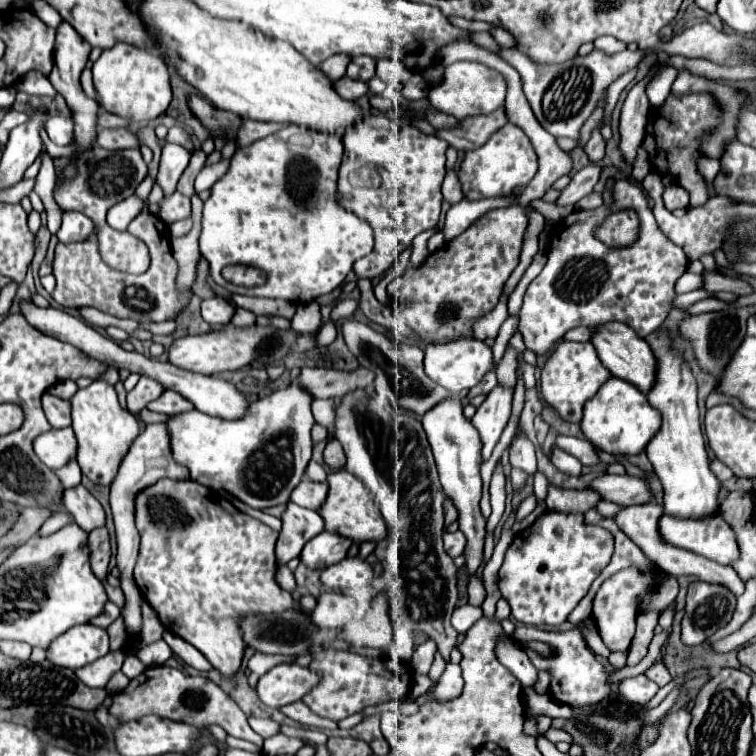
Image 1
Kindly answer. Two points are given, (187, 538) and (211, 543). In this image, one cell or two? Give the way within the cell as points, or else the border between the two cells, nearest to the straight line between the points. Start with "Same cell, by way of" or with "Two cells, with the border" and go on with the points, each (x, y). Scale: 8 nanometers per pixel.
Same cell, by way of (199, 537)

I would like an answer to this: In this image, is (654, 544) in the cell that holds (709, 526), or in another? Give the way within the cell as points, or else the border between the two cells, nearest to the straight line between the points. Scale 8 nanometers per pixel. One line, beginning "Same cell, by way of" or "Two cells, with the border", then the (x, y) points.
Two cells, with the border (664, 513), (658, 523), (661, 536), (669, 544), (674, 544), (679, 548), (684, 548), (689, 550), (689, 552), (705, 557)

